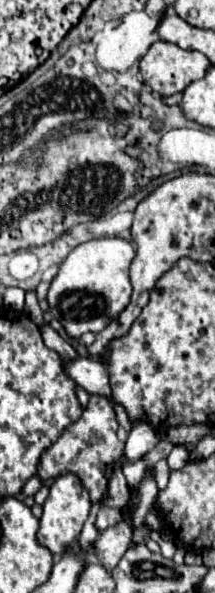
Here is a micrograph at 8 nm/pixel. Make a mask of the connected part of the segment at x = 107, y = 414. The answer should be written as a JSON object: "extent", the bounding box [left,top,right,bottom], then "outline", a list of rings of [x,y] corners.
{"extent":[37,396,123,502],"outline":[[[91,396],[79,422],[75,422],[75,426],[71,426],[71,430],[65,430],[61,434],[59,442],[55,442],[55,446],[51,446],[51,450],[47,450],[43,454],[37,476],[41,480],[51,480],[51,478],[57,478],[59,474],[67,474],[67,472],[79,474],[79,478],[83,478],[83,484],[87,486],[87,490],[91,494],[91,502],[103,500],[105,492],[107,492],[107,478],[105,478],[103,470],[107,464],[117,462],[123,454],[123,442],[119,442],[115,436],[117,428],[119,428],[119,424],[117,424],[111,402],[103,396]]]}

